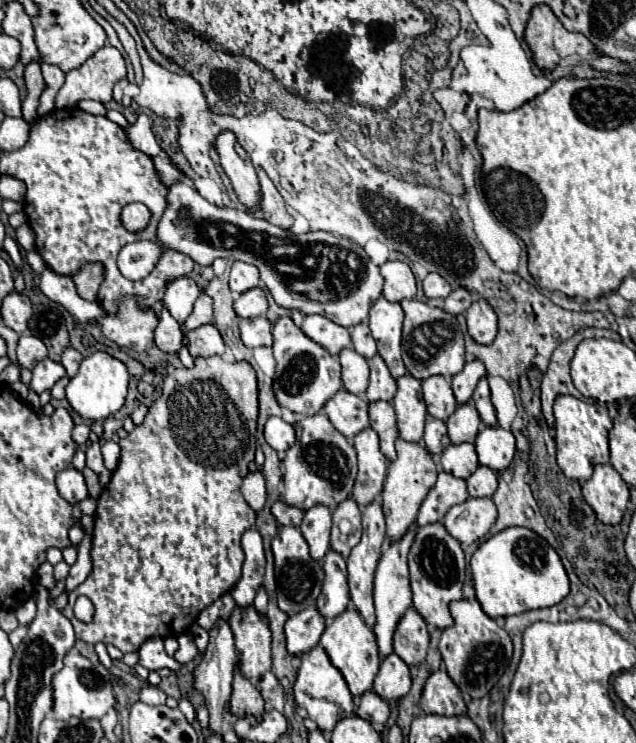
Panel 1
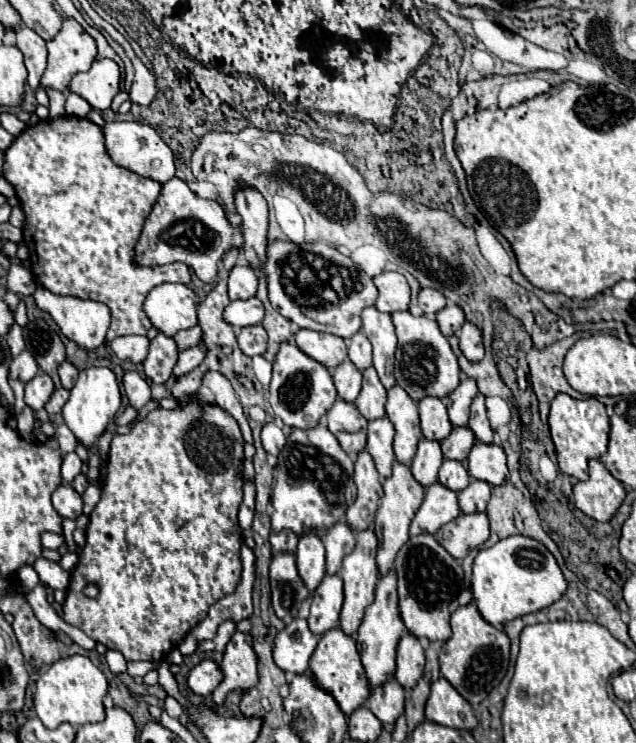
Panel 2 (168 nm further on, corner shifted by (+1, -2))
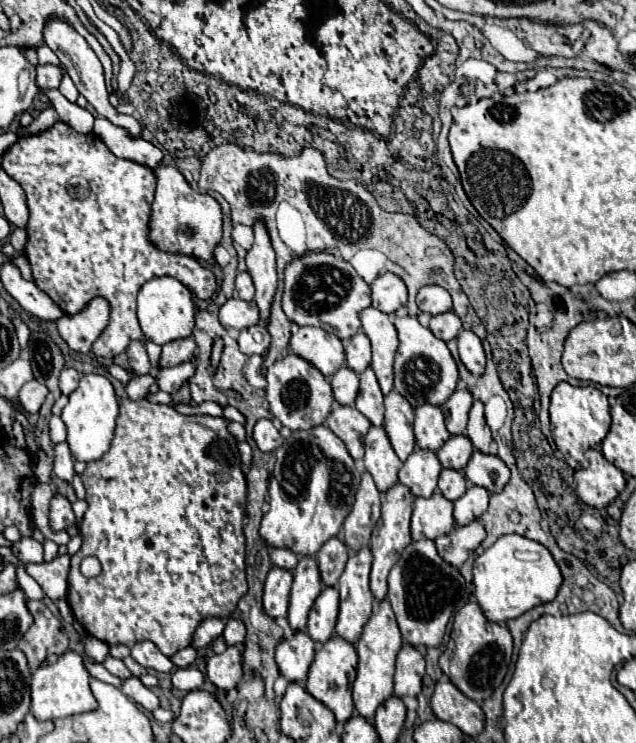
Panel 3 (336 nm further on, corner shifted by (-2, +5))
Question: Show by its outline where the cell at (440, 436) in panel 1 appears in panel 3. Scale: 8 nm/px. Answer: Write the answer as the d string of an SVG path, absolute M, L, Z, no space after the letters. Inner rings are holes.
M415 449L399 471L399 481L411 489L415 497L429 497L437 489L441 463L435 451Z

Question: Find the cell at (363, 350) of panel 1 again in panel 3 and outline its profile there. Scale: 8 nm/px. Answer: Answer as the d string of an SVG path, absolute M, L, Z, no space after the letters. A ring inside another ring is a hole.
M357 333L351 339L345 341L345 357L347 365L361 373L371 365L371 341L365 337L365 333Z

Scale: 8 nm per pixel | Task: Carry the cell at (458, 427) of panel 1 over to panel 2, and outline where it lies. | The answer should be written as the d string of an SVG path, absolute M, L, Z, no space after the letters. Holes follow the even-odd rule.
M452 428L450 436L440 442L444 458L458 460L462 464L466 462L472 446L474 446L474 434L470 432L470 428Z

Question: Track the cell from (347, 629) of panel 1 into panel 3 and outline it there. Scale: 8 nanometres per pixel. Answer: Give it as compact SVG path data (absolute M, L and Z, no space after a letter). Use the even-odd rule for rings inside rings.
M333 635L329 641L325 641L321 645L321 649L319 647L315 649L315 659L309 667L305 689L335 713L337 723L345 723L355 711L353 691L351 691L351 675L349 675L351 671L357 671L357 651L349 641Z

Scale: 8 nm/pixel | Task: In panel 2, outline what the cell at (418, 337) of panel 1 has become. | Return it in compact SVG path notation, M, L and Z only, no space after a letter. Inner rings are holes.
M404 310L392 314L392 324L398 334L396 370L394 370L396 384L402 386L414 402L426 396L438 396L438 398L448 396L460 382L460 368L436 320L432 316L412 316L408 310Z

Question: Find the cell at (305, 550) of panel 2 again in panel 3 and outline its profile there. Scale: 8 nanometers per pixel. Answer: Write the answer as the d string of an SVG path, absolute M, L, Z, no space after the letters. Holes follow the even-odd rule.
M301 557L297 567L293 569L293 587L291 587L291 599L289 599L289 625L293 629L305 631L305 621L309 615L309 609L315 601L315 597L321 593L323 581L321 573L317 569L315 557Z

